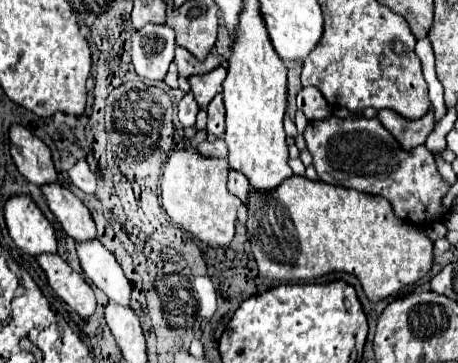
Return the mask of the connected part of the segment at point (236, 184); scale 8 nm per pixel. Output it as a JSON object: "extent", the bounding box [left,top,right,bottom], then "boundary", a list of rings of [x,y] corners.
{"extent":[227,171,249,205],"boundary":[[[231,171],[229,173],[229,183],[227,183],[229,191],[239,197],[243,201],[243,205],[247,205],[247,197],[249,197],[249,185],[247,185],[247,179],[241,177],[241,173],[235,173]]]}

